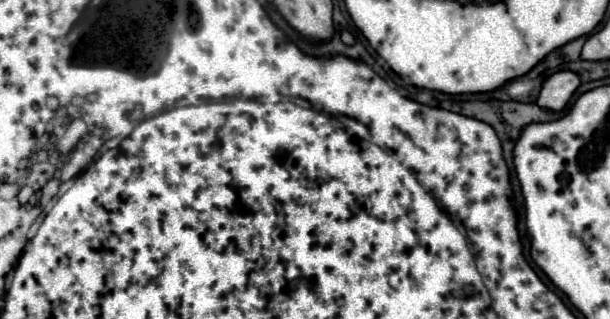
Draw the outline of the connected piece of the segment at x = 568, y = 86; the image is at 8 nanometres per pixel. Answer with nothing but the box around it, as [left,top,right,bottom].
[538,71,580,111]

